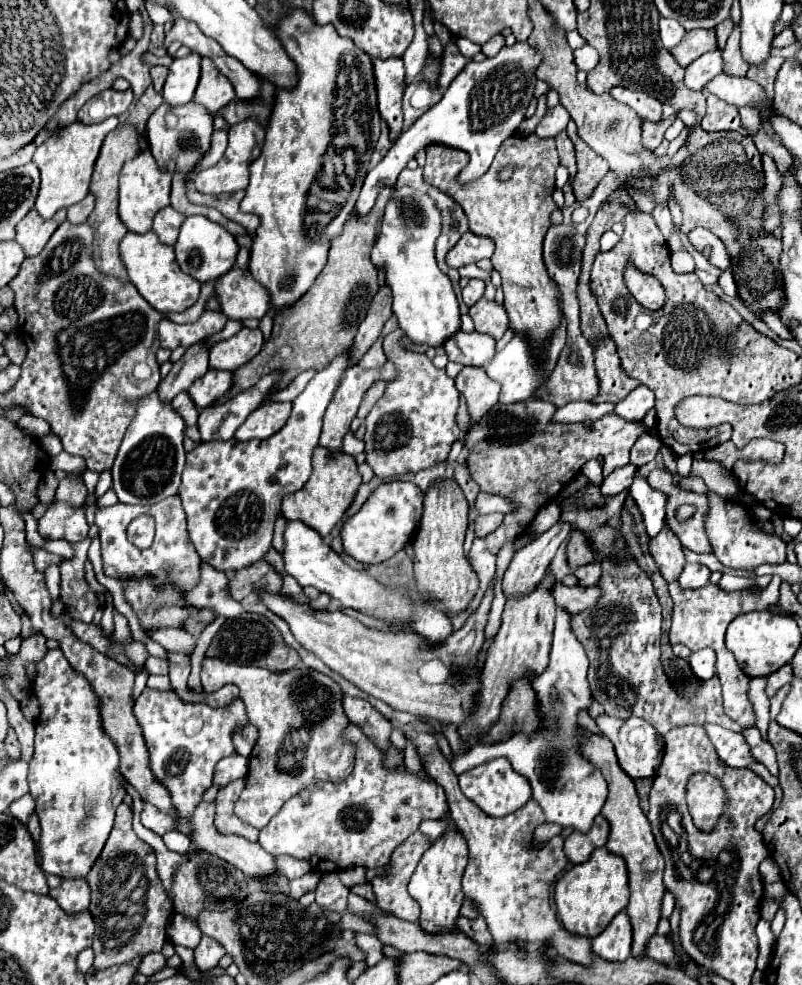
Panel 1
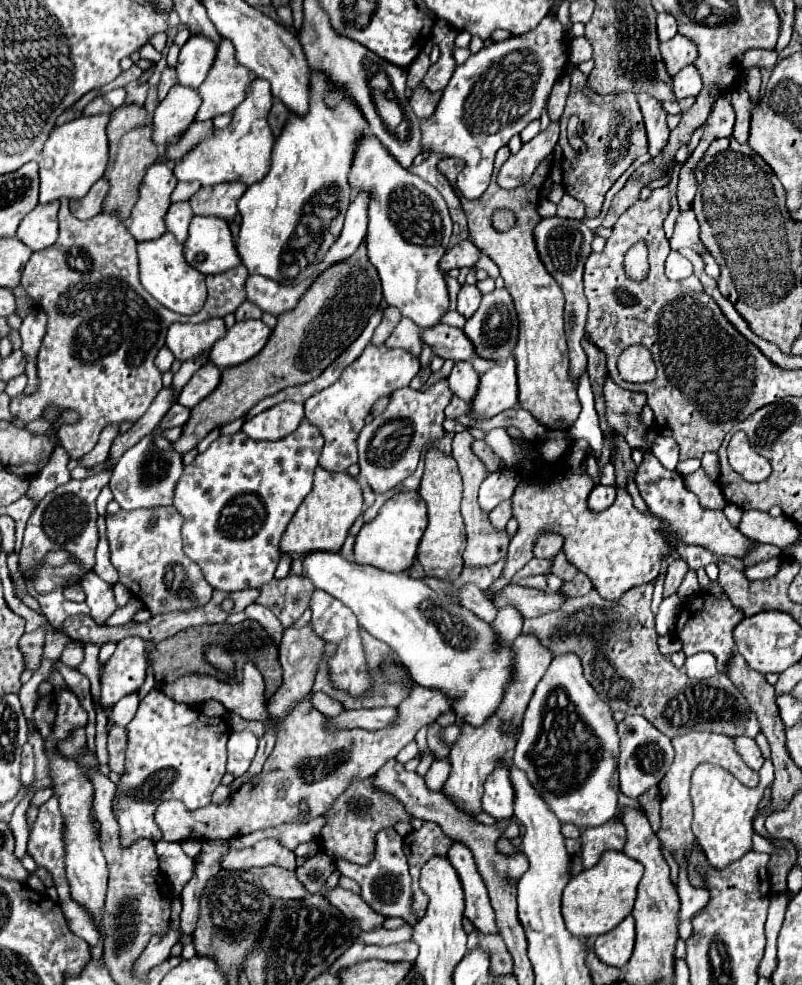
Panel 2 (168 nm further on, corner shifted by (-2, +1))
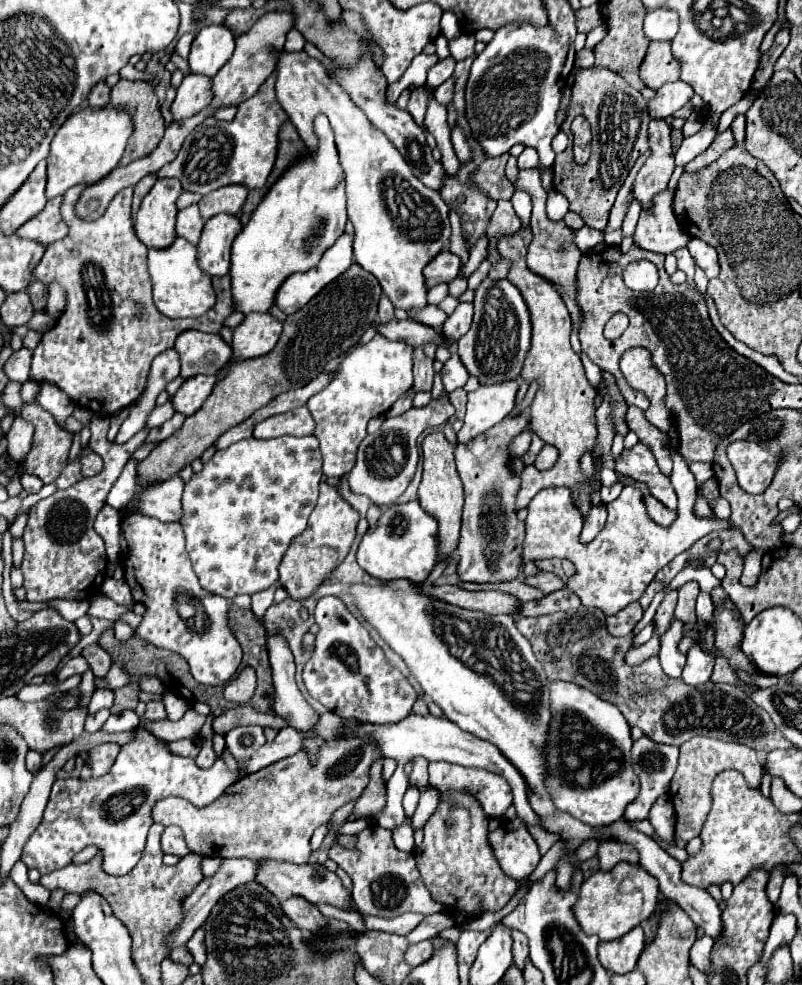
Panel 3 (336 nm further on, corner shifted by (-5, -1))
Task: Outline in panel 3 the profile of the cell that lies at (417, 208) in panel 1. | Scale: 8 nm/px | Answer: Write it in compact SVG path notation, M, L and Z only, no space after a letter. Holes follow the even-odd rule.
M280 51L276 61L276 99L288 113L308 149L316 149L314 117L324 113L336 135L340 163L346 175L348 217L354 225L354 259L382 285L396 309L418 313L428 307L424 267L450 239L448 205L438 191L428 189L406 165L396 147L372 127L342 87L328 77L324 65L306 51Z

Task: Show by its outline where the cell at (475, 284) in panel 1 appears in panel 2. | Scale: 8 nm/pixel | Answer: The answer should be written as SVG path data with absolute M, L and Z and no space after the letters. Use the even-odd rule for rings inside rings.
M463 285L459 291L459 297L457 297L457 311L465 319L469 319L477 311L479 301L481 301L481 293L477 291L477 287L475 285Z

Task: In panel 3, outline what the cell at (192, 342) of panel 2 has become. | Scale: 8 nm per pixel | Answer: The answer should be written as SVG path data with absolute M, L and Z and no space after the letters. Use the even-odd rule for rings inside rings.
M188 329L176 337L174 349L180 355L182 377L194 375L216 375L224 365L230 363L232 349L218 333L204 333L196 329Z

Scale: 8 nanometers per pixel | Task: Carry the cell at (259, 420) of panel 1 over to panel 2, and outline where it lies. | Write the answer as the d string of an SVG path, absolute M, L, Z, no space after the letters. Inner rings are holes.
M283 401L257 417L243 423L243 433L247 433L251 439L265 439L265 441L277 441L293 433L299 423L303 421L303 403Z

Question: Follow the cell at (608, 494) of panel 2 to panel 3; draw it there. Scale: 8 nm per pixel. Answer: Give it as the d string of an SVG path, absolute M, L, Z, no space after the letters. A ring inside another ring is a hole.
M606 503L594 505L594 507L588 511L586 519L584 519L584 529L582 529L582 537L580 537L580 539L582 539L584 543L592 541L592 539L600 533L600 529L604 527L604 523L606 523Z

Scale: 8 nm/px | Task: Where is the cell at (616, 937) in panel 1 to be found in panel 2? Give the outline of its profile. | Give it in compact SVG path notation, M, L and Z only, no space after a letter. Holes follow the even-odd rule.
M629 915L613 931L595 939L595 955L611 967L625 967L635 945L635 921Z

